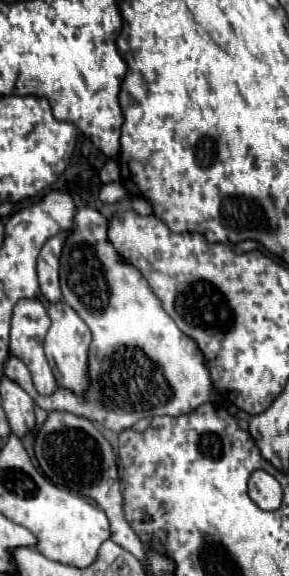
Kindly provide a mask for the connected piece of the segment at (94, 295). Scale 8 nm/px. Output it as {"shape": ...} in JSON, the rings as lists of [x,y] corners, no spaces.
{"shape":[[[91,206],[77,208],[61,254],[63,302],[85,320],[93,334],[89,348],[89,388],[83,394],[59,388],[51,396],[35,392],[31,396],[47,412],[59,410],[85,416],[119,434],[133,428],[139,418],[187,414],[199,404],[211,402],[215,388],[195,340],[183,336],[143,274],[125,262],[109,242],[107,230],[109,220],[99,210]]]}

